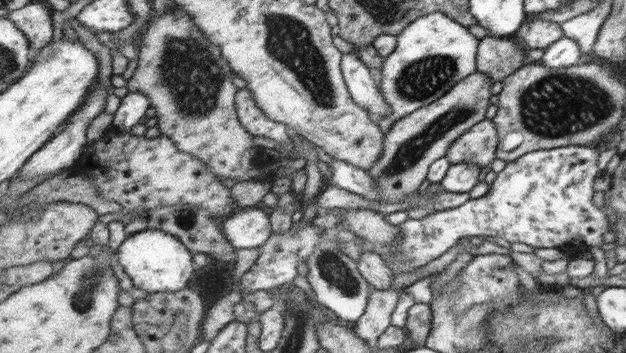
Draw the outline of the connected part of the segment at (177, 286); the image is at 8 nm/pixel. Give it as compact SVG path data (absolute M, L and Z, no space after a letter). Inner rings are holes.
M148 228L134 233L116 253L118 261L132 280L137 293L178 292L189 287L189 283L194 279L196 265L192 261L193 252L168 232Z

